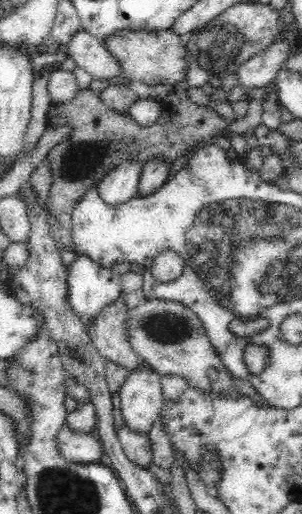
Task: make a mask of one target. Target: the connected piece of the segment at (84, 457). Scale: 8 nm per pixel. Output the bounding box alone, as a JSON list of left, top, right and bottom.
[56,423,105,463]

